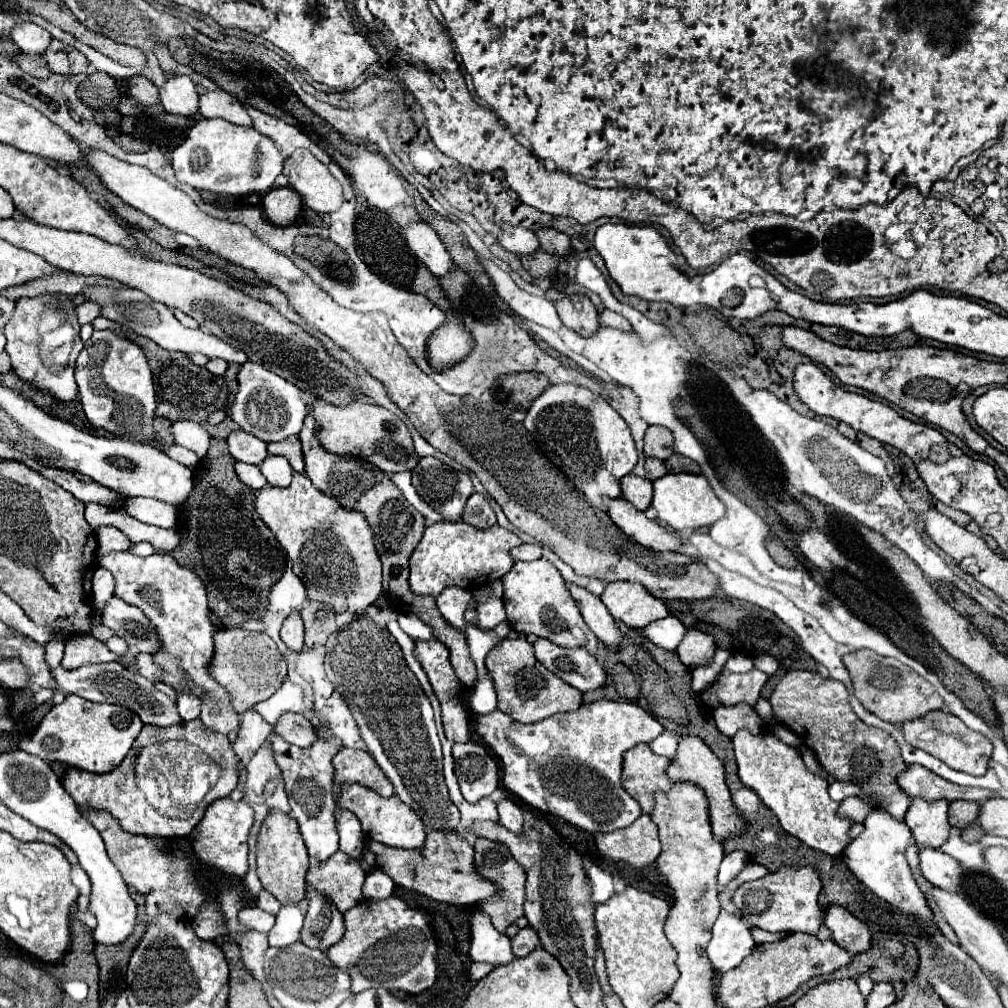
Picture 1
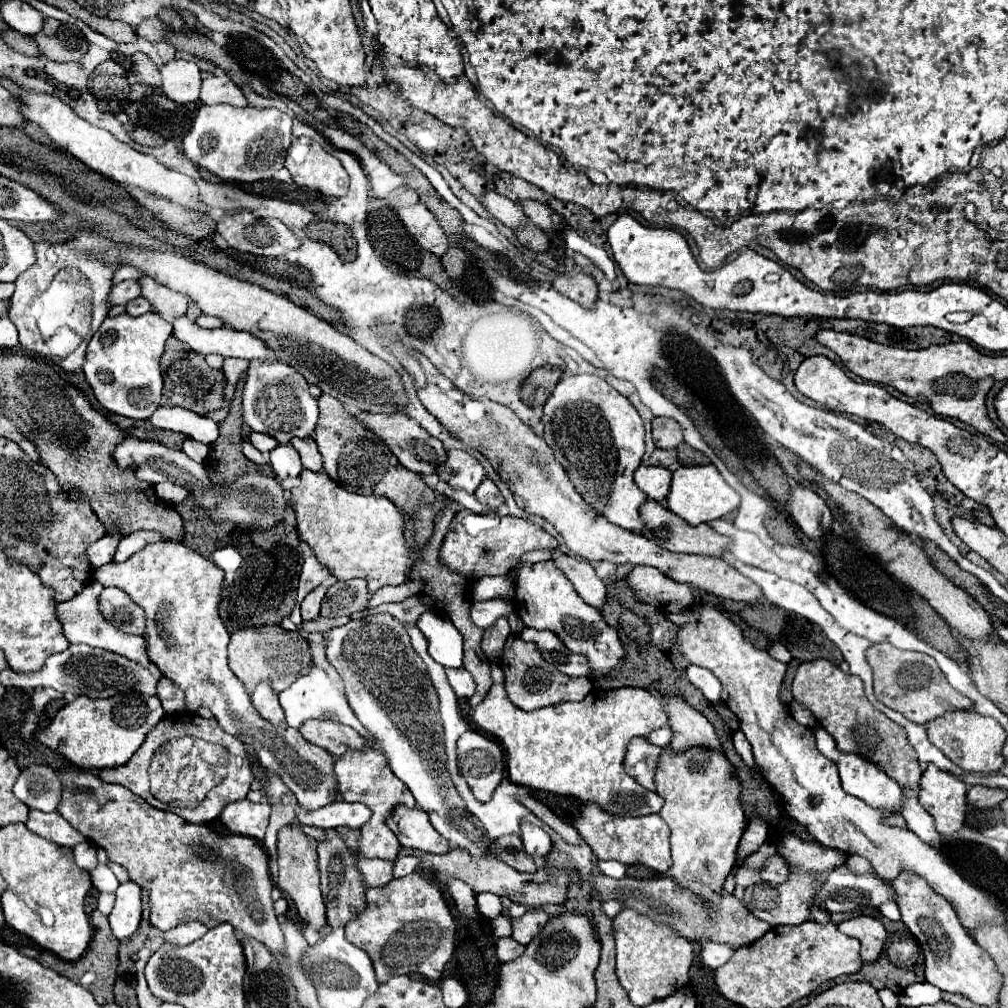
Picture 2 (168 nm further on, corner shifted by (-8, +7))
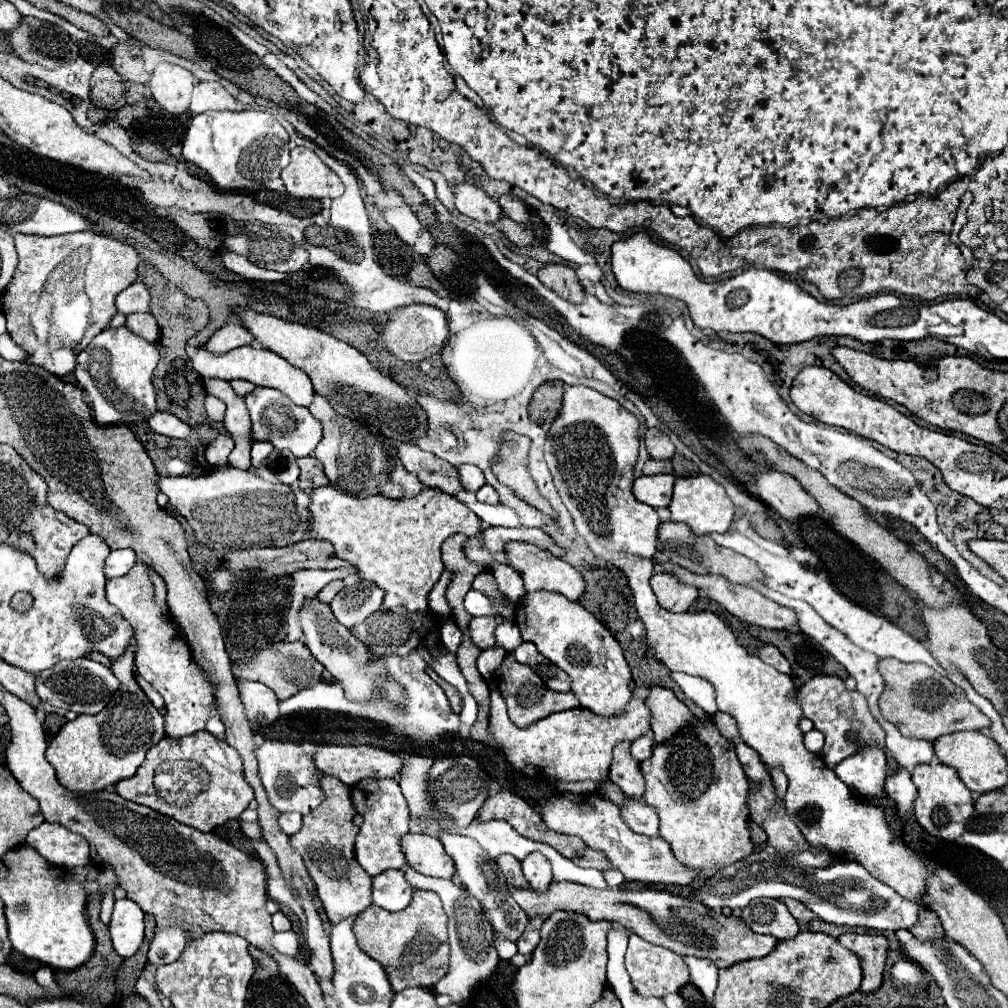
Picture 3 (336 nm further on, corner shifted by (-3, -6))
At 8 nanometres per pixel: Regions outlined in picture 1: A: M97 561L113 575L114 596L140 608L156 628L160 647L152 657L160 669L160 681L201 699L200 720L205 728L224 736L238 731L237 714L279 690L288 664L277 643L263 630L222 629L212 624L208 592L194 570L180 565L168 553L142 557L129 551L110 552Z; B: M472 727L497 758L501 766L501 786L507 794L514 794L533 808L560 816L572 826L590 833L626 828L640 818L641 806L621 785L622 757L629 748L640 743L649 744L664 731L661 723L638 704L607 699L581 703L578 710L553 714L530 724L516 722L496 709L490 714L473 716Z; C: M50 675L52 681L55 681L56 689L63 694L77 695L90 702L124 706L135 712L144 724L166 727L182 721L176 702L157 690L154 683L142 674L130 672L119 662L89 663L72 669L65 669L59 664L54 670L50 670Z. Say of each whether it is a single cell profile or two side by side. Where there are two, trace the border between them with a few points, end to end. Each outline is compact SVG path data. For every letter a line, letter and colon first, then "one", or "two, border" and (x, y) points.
A: two, border (217, 626), (212, 635), (213, 653), (209, 671), (231, 696), (231, 705), (238, 712)
B: one
C: one

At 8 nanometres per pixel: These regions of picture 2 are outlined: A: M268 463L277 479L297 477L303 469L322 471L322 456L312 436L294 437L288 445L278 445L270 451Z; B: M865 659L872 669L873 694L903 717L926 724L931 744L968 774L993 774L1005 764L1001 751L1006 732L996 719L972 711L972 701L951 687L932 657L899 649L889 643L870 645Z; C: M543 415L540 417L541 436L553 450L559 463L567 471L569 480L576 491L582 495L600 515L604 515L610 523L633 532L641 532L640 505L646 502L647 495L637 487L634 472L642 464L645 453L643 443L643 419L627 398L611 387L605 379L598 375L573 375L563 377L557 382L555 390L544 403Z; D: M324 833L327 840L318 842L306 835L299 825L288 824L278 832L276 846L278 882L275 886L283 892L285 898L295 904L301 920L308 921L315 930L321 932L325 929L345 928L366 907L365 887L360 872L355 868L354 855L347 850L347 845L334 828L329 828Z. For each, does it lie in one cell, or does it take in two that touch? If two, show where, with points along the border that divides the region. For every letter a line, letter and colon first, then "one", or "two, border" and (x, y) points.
A: two, border (289, 444), (298, 453), (301, 465), (304, 468)
B: two, border (970, 709), (958, 708), (945, 711), (939, 716), (932, 718), (926, 724)
C: one
D: two, border (317, 841), (315, 845), (319, 888), (325, 906), (327, 928)

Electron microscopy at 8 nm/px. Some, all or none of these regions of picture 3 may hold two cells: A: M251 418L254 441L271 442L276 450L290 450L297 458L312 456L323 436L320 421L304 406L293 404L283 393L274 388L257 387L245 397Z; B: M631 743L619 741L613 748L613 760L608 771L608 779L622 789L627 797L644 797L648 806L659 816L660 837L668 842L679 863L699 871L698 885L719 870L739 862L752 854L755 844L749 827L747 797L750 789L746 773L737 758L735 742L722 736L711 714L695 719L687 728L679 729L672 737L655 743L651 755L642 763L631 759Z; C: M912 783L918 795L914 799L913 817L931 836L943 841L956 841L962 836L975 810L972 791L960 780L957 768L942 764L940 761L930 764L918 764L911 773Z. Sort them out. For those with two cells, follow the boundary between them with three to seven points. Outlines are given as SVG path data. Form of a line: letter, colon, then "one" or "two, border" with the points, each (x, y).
A: one
B: two, border (640, 763), (639, 770), (644, 781), (643, 795)
C: one

